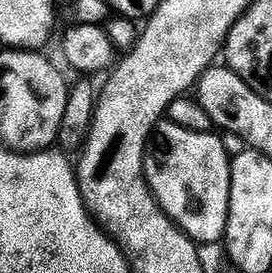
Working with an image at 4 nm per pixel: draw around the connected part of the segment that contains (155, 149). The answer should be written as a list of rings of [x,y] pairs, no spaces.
[[[170,121],[160,122],[143,157],[143,172],[161,209],[196,244],[215,243],[227,234],[231,160],[215,133],[197,133]]]

